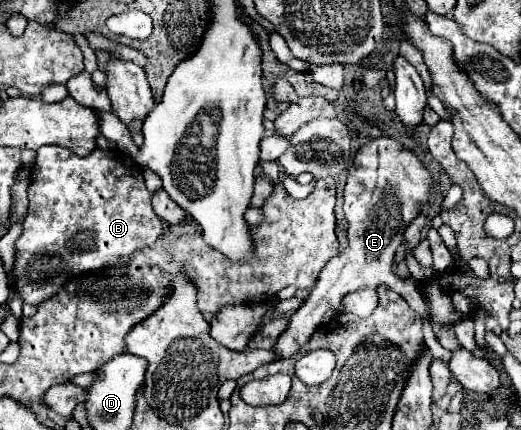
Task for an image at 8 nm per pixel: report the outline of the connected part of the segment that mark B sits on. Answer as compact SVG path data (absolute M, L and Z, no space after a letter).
M42 146L32 166L32 182L28 186L30 208L24 218L24 232L16 242L16 280L22 300L40 306L74 276L114 266L122 256L132 256L138 248L152 246L164 234L164 222L154 214L150 196L152 192L144 186L142 170L120 150L96 148L90 156L78 158L62 146Z

